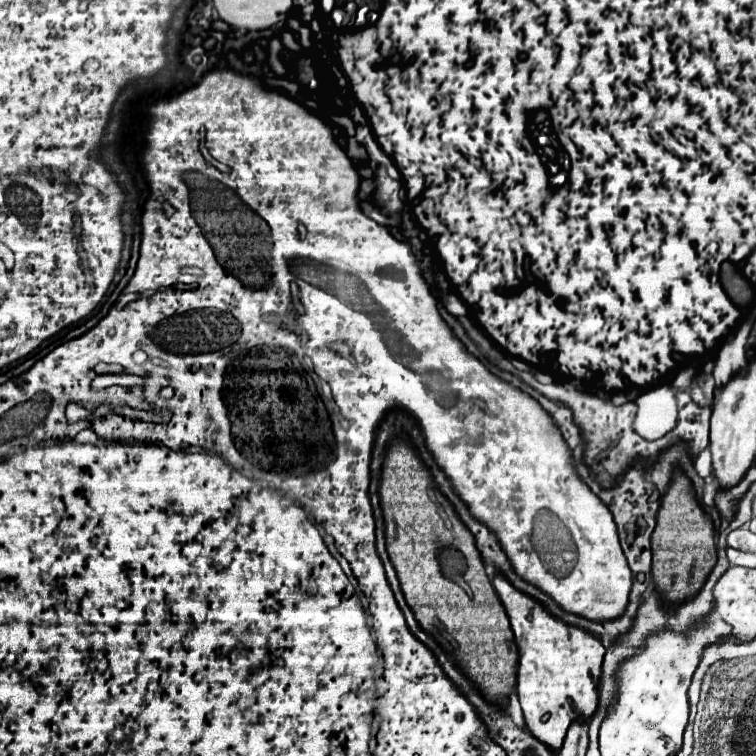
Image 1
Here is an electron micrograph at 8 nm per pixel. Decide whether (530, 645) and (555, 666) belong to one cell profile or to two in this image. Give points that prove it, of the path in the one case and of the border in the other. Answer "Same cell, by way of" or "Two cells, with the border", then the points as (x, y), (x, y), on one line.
Same cell, by way of (536, 645)

